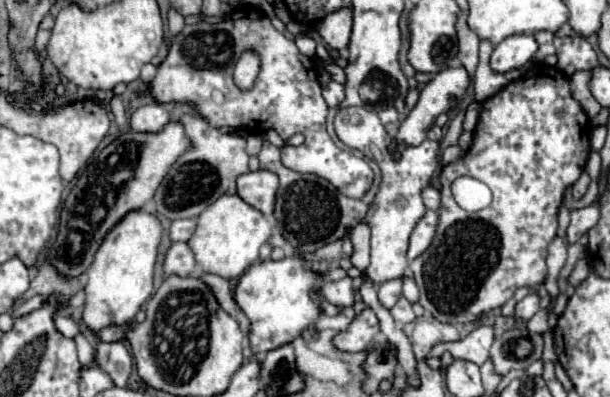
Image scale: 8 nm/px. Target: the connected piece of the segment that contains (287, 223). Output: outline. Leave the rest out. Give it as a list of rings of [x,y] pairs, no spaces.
[[[267,140],[263,142],[263,150],[259,152],[259,162],[261,162],[261,170],[269,170],[279,176],[281,186],[277,190],[275,216],[279,216],[285,238],[295,246],[295,250],[299,254],[315,252],[317,248],[325,246],[327,242],[333,242],[333,238],[335,240],[341,238],[341,234],[345,234],[347,228],[353,228],[355,224],[359,224],[365,218],[365,214],[377,194],[377,186],[379,186],[379,168],[377,168],[377,164],[373,164],[375,166],[373,168],[375,182],[373,182],[371,190],[359,200],[341,196],[339,190],[329,186],[325,180],[317,180],[317,178],[311,180],[311,176],[305,176],[305,174],[299,174],[299,172],[285,168],[281,164],[281,150]]]

